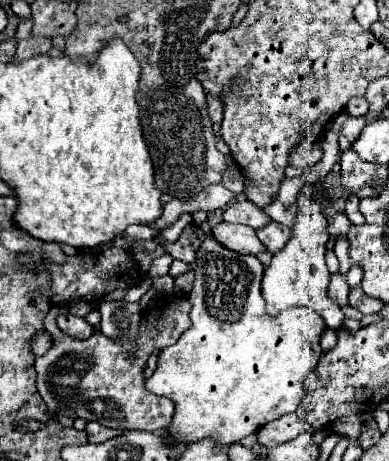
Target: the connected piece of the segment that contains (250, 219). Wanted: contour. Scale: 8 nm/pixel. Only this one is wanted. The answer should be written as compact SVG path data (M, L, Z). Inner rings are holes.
M240 201L236 205L230 205L224 211L224 221L226 223L244 223L244 225L250 225L252 229L258 229L258 225L264 225L266 221L270 221L270 217L254 203Z

